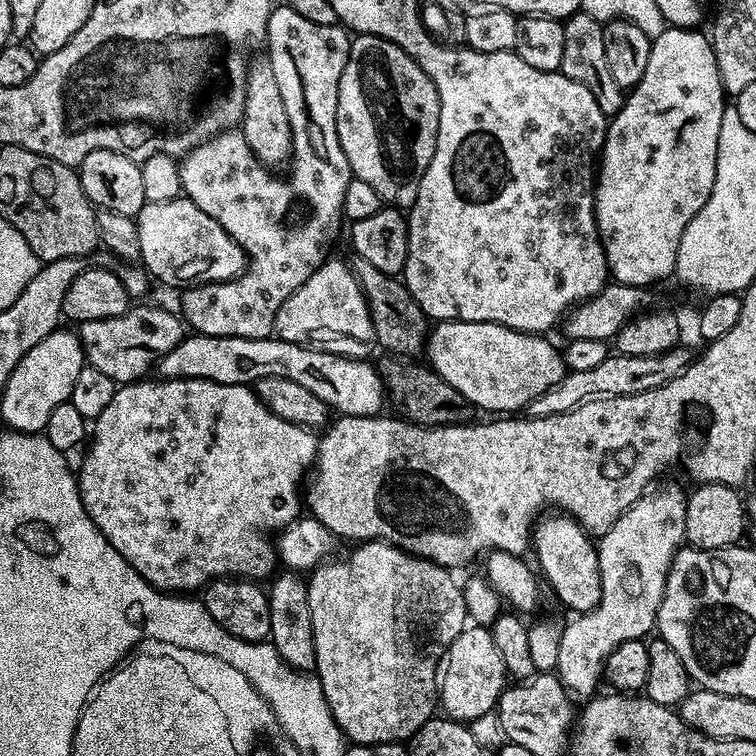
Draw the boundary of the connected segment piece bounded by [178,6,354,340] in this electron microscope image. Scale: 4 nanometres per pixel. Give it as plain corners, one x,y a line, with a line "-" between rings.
280,6
273,7
270,14
270,22
268,23
268,39
266,41
268,53
266,53
266,59
269,66
274,70
274,78
278,78
278,90
282,94
282,103
286,106
286,118
290,118
290,130
292,131
290,169
292,168
292,173
289,174
288,180
279,180
276,177
279,175
273,174
263,164
258,162
258,158
252,153
250,146
246,146
246,138
243,132
239,130
219,132
217,136
212,137
205,144
200,144
197,148
193,148
191,152
187,153
179,161
183,195
187,199
192,200
194,206
198,206
198,210
206,210
206,214
210,214
210,218
214,218
214,222
218,222
218,226
222,226
226,230
226,234
230,234
230,238
234,238
234,242
238,242
238,246
243,250
245,257
247,257
244,273
237,276
235,280
224,280
220,284
200,284
196,288
183,289
181,296
184,297
180,300
178,312
185,325
193,333
202,336
225,336
226,338
269,339
276,331
276,315
278,310
282,310
282,302
286,302
286,298
290,298
290,294
294,294
294,290
298,290
298,286
302,286
302,282
306,282
306,278
310,278
310,274
314,274
314,270
318,270
329,255
328,247
331,246
332,239
339,234
340,224
342,225
344,220
346,186
354,178
350,170
350,162
346,162
346,154
338,142
338,130
336,129
338,82
342,78
342,70
346,70
349,43
349,33
339,23
331,24
330,26
318,26
318,22
309,22
306,18
302,18
302,14
298,14
298,10
287,6
281,6
281,8

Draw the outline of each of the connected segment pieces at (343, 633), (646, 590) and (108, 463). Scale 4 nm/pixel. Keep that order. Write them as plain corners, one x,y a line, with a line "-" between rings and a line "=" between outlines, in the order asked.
369,540
355,545
356,548
344,561
333,559
325,562
319,568
313,568
307,577
308,601
310,602
310,618
314,622
314,650
316,651
316,666
314,674
320,680
322,694
326,694
326,702
330,706
330,714
334,714
334,722
338,722
340,731
344,733
345,741
352,744
394,744
408,742
425,722
433,719
438,708
438,673
448,648
462,634
469,623
464,590
461,581
456,581
449,569
438,566
433,560
423,560
421,556
412,556
395,548
385,540
=
668,484
665,488
649,491
640,497
606,534
599,537
596,553
598,554
598,566
602,574
602,598
594,610
579,613
575,618
563,625
561,641
558,649
558,662
555,666
555,675
560,677
564,687
573,697
584,696
591,698
597,695
599,684
602,684
604,664
610,658
610,654
622,642
631,640
644,640
656,627
656,615
658,606
662,606
662,598
666,590
666,578
670,566
674,562
677,552
685,543
686,534
686,502
688,497
685,489
680,489
676,484
=
141,378
134,384
119,385
114,398
110,398
106,405
106,410
102,410
102,414
98,414
98,418
91,425
88,453
80,464
80,472
78,468
80,501
86,514
90,514
94,526
98,526
98,530
106,538
106,542
110,542
110,546
114,546
114,550
118,550
118,554
122,554
122,558
130,562
132,569
141,578
161,592
192,594
195,593
195,588
200,590
211,581
225,578
247,578
264,582
278,568
274,534
279,533
281,528
289,528
301,515
302,485
316,463
317,447
318,436
315,431
301,428
299,424
291,424
278,414
270,414
270,410
262,406
249,385
223,384
202,378

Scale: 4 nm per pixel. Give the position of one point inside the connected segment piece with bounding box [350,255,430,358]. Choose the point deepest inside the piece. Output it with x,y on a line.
400,326

